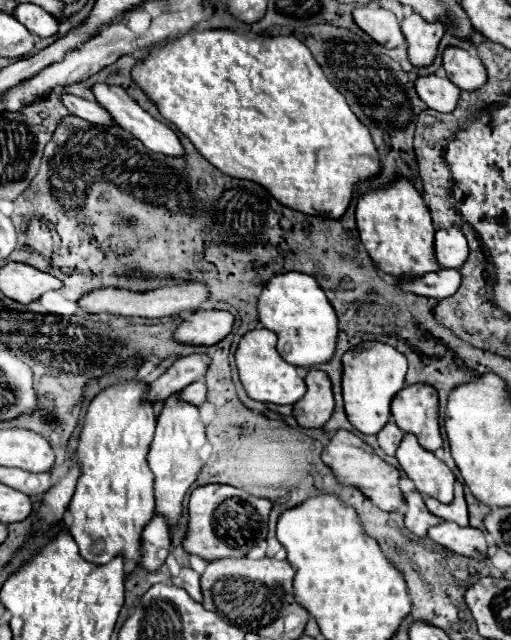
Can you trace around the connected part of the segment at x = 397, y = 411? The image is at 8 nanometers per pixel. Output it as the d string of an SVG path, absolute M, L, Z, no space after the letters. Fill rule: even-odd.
M424 383L404 387L392 399L392 417L404 433L416 435L424 449L436 451L442 447L438 393L434 387Z

